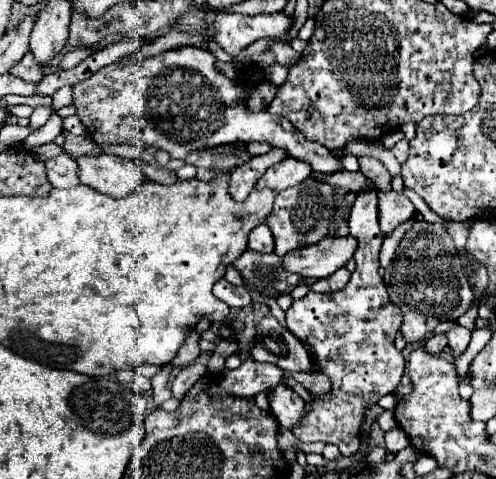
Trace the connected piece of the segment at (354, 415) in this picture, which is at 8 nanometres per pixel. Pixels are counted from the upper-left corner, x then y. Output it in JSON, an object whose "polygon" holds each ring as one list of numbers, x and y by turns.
{"polygon":[[359,193,349,217,351,235,357,239,355,261,357,269,351,281,337,293,313,293,309,291,303,299,293,301,287,311,287,327,295,337,309,343,315,351,315,371,323,371,333,381,329,395,317,397,303,421,293,429,301,441,323,441,333,443,341,449,341,455,353,457,361,445,361,421,365,409,377,403,383,395,393,393,405,371,405,357,393,345,395,335,403,323,401,309,389,299,387,287,379,275,379,239,375,193]]}

